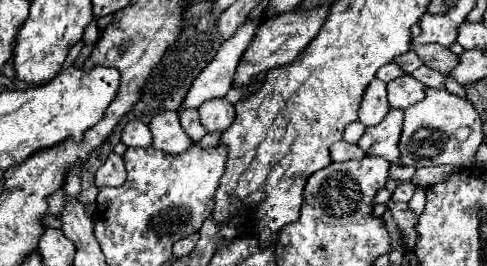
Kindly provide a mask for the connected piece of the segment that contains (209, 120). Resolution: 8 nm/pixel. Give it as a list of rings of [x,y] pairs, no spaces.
[[[214,98],[214,100],[206,100],[204,104],[200,104],[198,108],[200,112],[200,118],[202,118],[202,124],[208,132],[214,132],[214,130],[226,130],[236,112],[234,112],[234,104],[230,104],[226,98]]]

